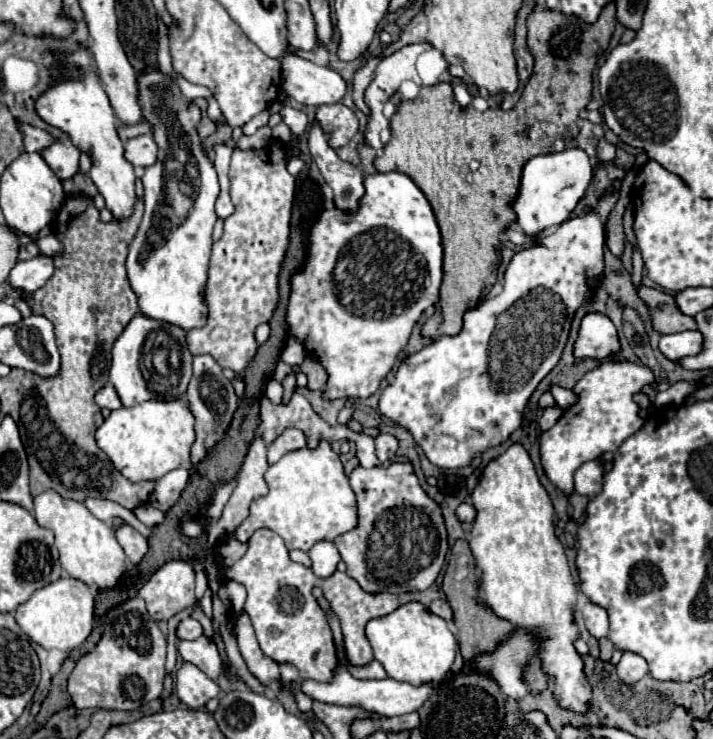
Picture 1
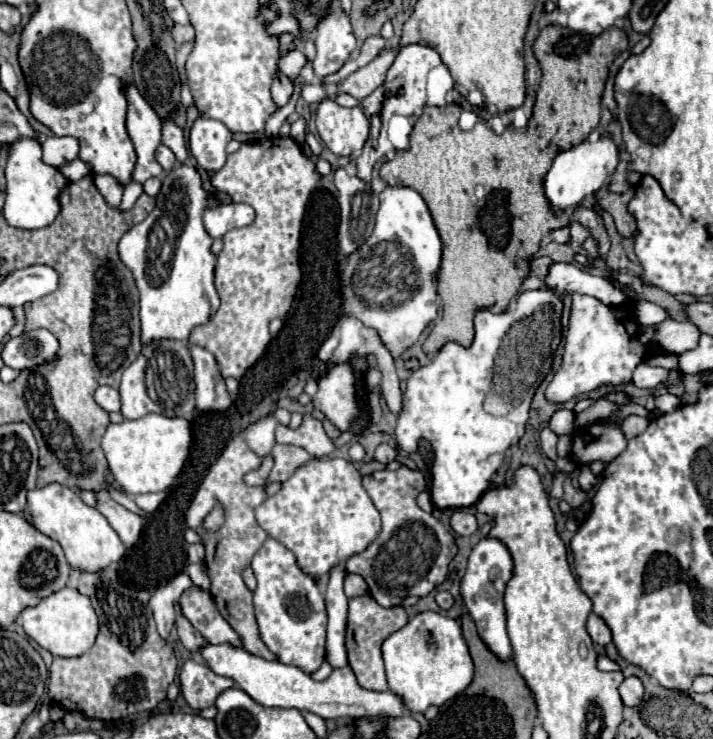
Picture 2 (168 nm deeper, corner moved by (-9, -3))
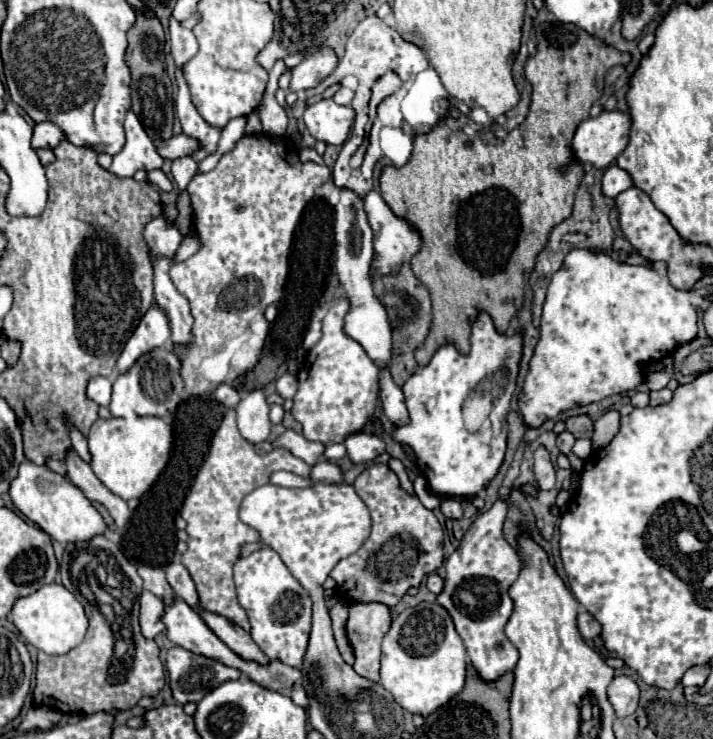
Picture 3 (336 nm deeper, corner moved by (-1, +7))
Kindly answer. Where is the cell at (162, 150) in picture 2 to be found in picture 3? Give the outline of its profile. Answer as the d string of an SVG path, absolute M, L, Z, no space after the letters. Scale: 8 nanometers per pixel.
M182 133L182 135L174 135L168 141L160 141L156 147L164 159L174 161L176 157L190 157L196 149L200 149L200 141Z

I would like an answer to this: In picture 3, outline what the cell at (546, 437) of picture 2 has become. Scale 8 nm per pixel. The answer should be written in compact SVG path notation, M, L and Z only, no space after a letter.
M538 447L534 451L534 475L540 489L554 489L554 465L548 459L546 447Z

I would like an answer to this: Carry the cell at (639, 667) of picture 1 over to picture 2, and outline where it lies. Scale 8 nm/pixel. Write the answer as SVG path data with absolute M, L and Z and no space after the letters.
M636 675L626 677L624 683L620 685L620 697L622 697L624 705L638 705L642 699L642 693L644 693L644 685L642 685L640 677L636 677Z

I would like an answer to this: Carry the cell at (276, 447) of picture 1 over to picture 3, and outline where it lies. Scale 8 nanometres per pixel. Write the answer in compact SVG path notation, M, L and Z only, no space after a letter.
M230 409L220 421L212 437L208 457L194 477L192 489L180 509L180 515L188 523L188 549L182 553L180 559L196 583L198 607L208 613L220 613L244 631L250 629L250 623L234 591L232 565L238 561L244 543L258 541L258 533L246 533L246 525L238 519L238 507L246 493L268 485L274 471L290 471L300 477L308 477L310 465L306 465L302 459L294 457L286 449L274 449L270 453L258 455L254 445L240 435L236 427L236 413Z

